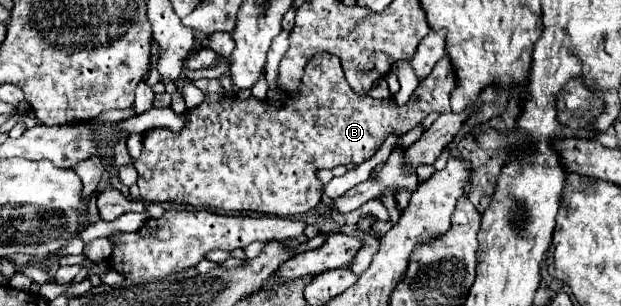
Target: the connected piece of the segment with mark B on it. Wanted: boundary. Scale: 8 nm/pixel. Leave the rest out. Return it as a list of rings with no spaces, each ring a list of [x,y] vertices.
[[[316,53],[304,69],[298,93],[290,95],[284,103],[268,103],[256,97],[242,101],[234,95],[228,95],[220,81],[212,79],[200,79],[194,83],[204,91],[204,101],[194,109],[186,109],[186,123],[182,131],[174,133],[166,127],[156,127],[144,133],[142,155],[136,161],[142,201],[172,201],[192,207],[222,209],[226,213],[250,211],[290,217],[308,213],[320,203],[322,183],[316,175],[318,169],[334,169],[338,165],[350,163],[360,165],[380,149],[390,133],[404,135],[406,131],[420,125],[428,113],[450,113],[450,91],[456,85],[456,77],[450,59],[442,57],[432,69],[430,77],[420,81],[410,101],[406,105],[396,105],[392,99],[378,101],[368,95],[354,93],[344,79],[340,59],[330,53]]]

